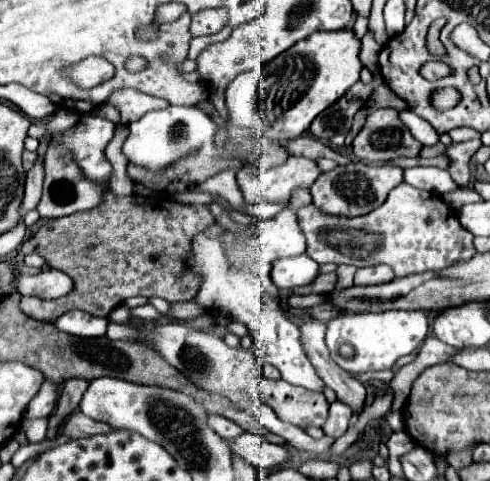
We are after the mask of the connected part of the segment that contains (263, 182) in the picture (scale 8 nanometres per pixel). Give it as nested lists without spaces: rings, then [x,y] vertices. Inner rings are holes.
[[[290,157],[284,165],[280,167],[272,167],[268,171],[252,171],[252,165],[244,165],[238,175],[238,187],[244,195],[246,205],[244,211],[246,214],[257,219],[270,219],[283,209],[290,207],[290,195],[298,189],[298,187],[310,187],[320,175],[320,169],[316,165],[316,161],[306,159],[306,157]]]

